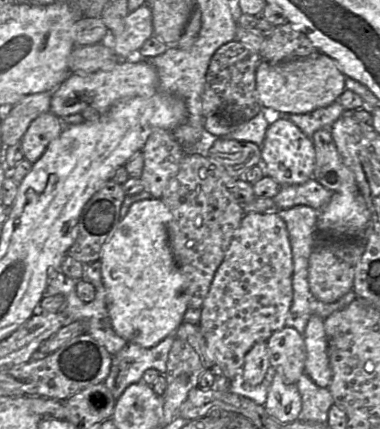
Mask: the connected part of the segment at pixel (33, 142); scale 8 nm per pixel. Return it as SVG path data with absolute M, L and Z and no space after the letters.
M51 112L40 114L30 123L21 139L24 158L35 163L48 144L59 137L63 128L62 119L57 115Z

